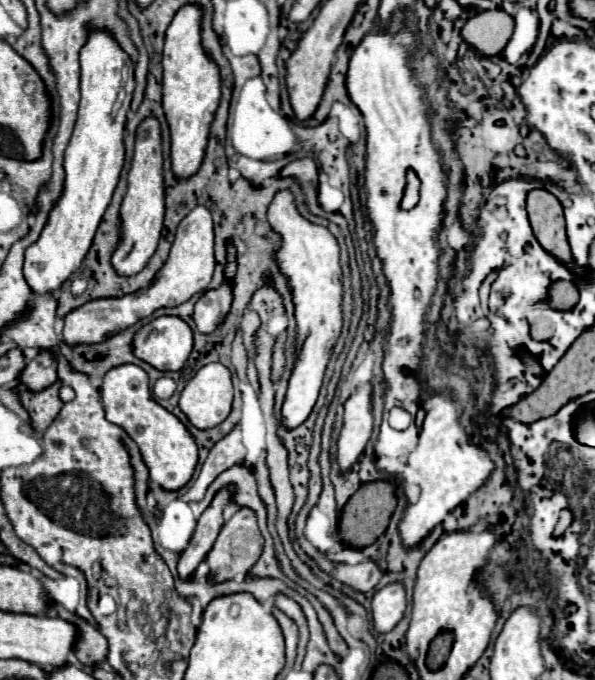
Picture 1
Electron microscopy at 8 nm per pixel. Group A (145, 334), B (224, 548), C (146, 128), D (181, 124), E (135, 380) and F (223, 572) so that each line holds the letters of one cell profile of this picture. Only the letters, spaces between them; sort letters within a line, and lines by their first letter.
A
B F
C
D
E

